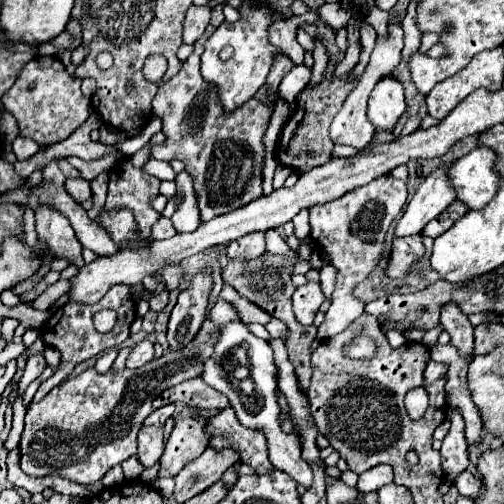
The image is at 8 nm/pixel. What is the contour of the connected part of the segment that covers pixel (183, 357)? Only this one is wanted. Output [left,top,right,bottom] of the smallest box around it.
[20,299,238,483]

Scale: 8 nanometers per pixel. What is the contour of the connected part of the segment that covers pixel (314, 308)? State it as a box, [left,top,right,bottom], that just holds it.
[292,281,324,325]

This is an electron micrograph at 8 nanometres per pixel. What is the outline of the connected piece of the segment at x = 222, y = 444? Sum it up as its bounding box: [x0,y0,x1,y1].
[208,407,274,475]

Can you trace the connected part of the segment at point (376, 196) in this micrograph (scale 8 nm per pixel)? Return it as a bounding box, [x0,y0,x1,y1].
[310,173,406,339]

